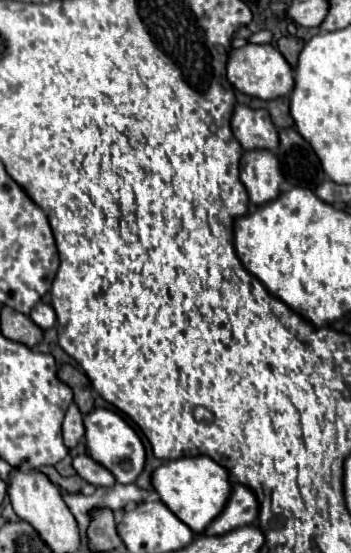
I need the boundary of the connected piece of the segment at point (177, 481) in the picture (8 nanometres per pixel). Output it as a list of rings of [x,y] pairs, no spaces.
[[[207,456],[179,458],[159,466],[157,470],[151,472],[151,486],[155,488],[163,504],[195,534],[201,534],[211,524],[211,520],[223,510],[231,494],[231,482],[229,482],[227,470],[215,464]]]

